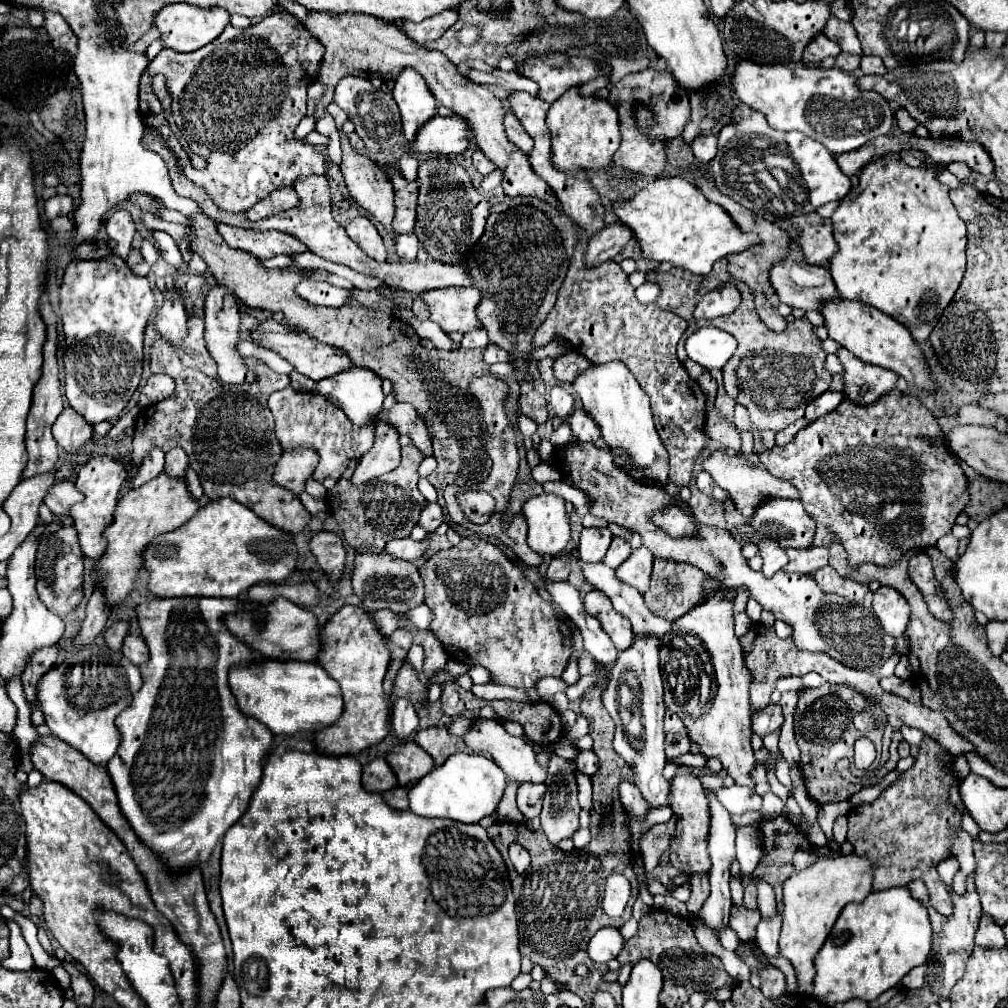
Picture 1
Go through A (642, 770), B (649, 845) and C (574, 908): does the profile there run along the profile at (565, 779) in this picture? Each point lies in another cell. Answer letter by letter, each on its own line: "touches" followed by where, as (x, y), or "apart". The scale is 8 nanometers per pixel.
A: apart
B: apart
C: touches (547, 838)

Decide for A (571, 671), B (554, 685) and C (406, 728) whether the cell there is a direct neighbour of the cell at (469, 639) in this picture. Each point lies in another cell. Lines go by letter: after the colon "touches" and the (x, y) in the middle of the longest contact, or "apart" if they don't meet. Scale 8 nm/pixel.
A: touches (566, 664)
B: touches (547, 676)
C: apart

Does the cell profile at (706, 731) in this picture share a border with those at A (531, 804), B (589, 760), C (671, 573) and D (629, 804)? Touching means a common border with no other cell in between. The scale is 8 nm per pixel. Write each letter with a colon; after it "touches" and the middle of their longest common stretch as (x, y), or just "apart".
A: apart
B: apart
C: touches (697, 603)
D: apart

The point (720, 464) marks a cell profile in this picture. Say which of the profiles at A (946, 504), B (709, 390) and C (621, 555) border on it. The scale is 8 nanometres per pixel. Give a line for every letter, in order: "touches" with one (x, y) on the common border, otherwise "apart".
A: touches (780, 479)
B: apart
C: apart

